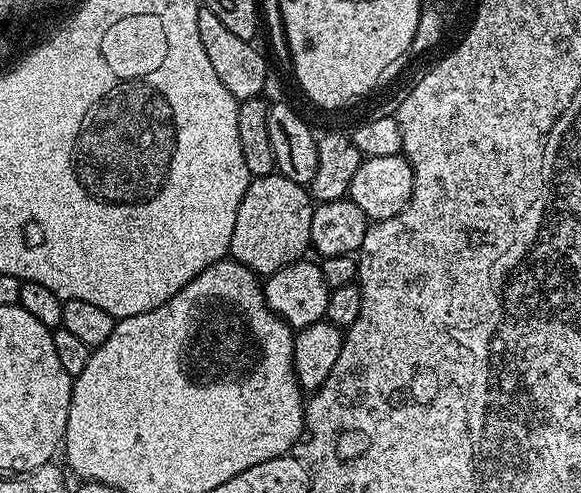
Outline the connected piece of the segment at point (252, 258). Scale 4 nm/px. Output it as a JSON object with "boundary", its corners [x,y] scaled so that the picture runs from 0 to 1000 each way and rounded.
{"boundary":[[[475,347],[458,359],[434,361],[411,412],[411,436],[404,436],[394,521],[444,558],[472,554],[520,527],[534,503],[540,422],[542,410],[527,377],[485,359]]]}

